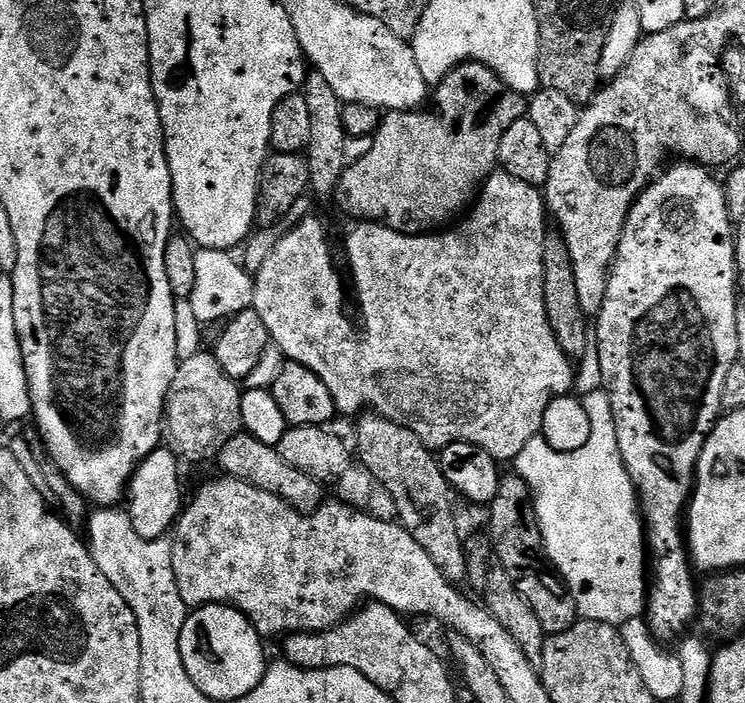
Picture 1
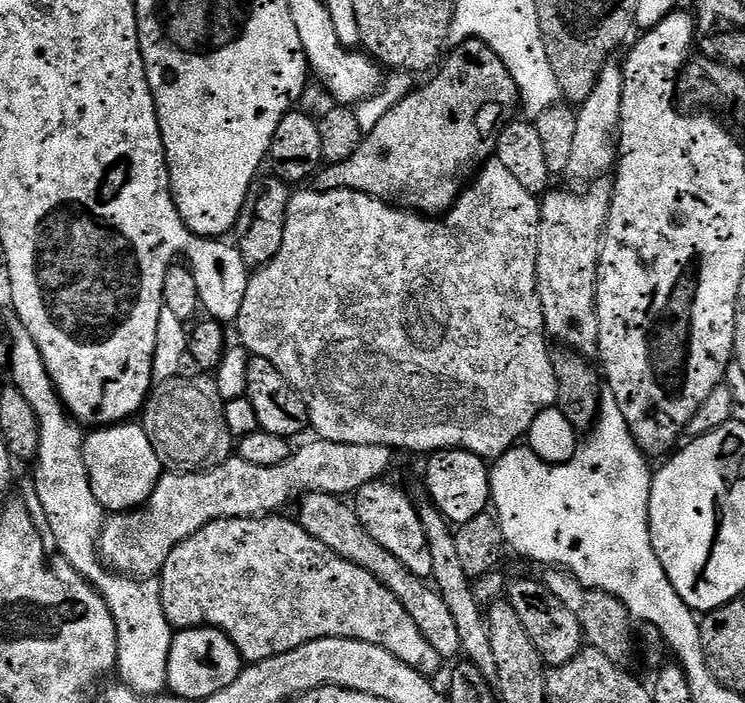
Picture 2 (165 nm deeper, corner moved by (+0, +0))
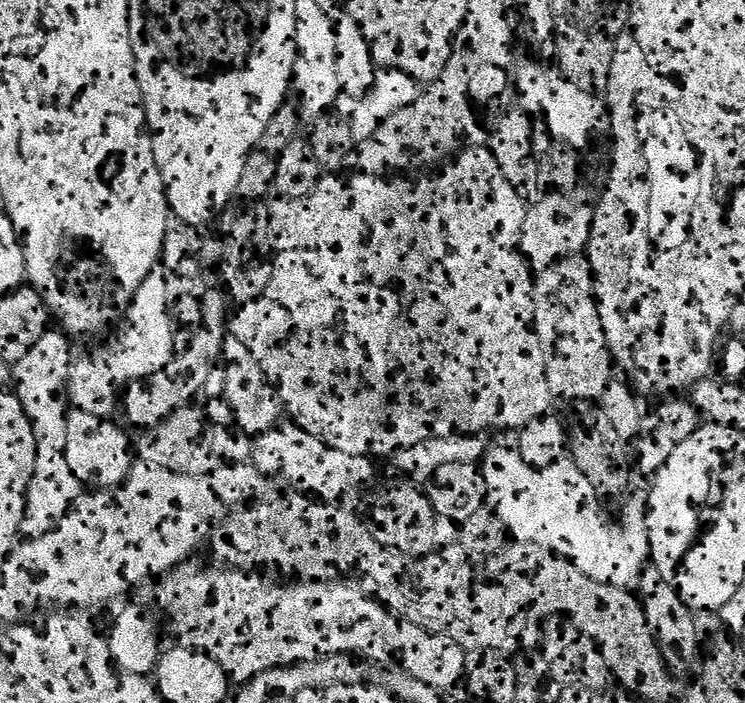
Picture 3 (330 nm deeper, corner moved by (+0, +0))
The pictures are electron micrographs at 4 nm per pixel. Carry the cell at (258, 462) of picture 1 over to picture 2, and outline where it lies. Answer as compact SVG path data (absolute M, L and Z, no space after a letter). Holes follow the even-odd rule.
M306 492L299 497L299 504L298 522L304 527L306 534L322 542L342 558L354 562L356 566L362 566L362 570L374 574L374 578L378 578L378 582L382 582L402 602L402 606L406 606L406 614L410 614L410 618L418 622L422 638L426 638L426 642L434 646L440 657L461 655L462 637L454 623L454 614L450 614L450 606L446 606L444 599L427 579L415 577L394 554L390 554L389 550L374 540L373 535L362 526L355 507L347 499L325 492Z

